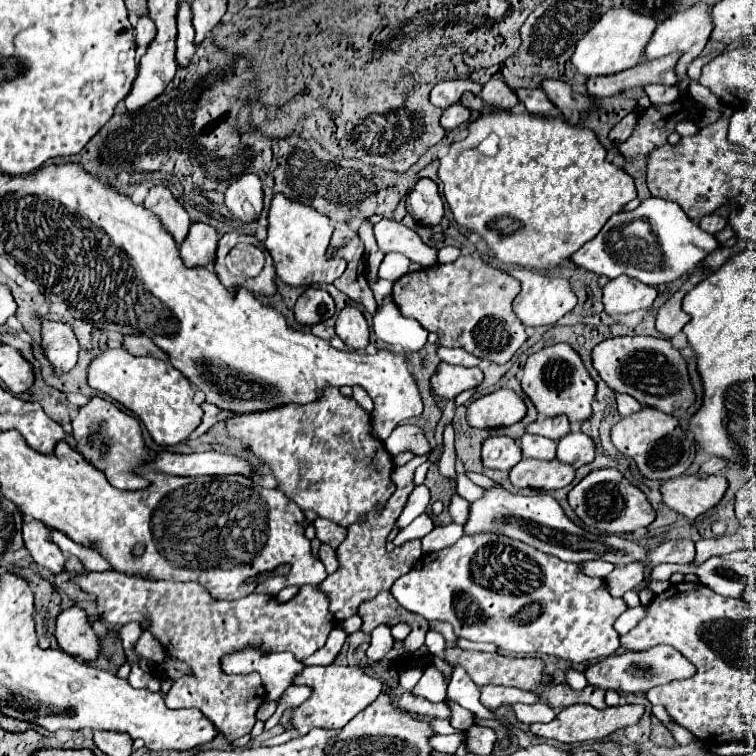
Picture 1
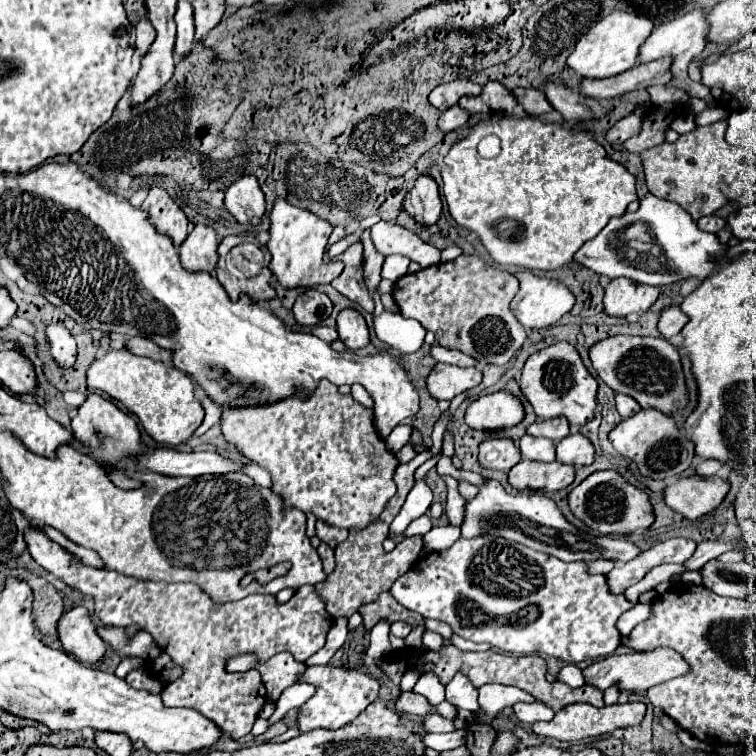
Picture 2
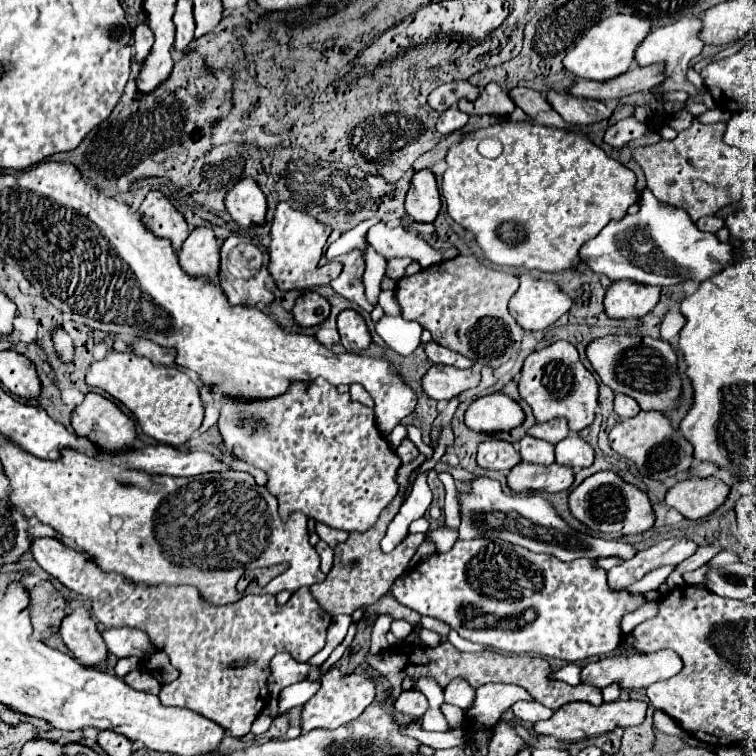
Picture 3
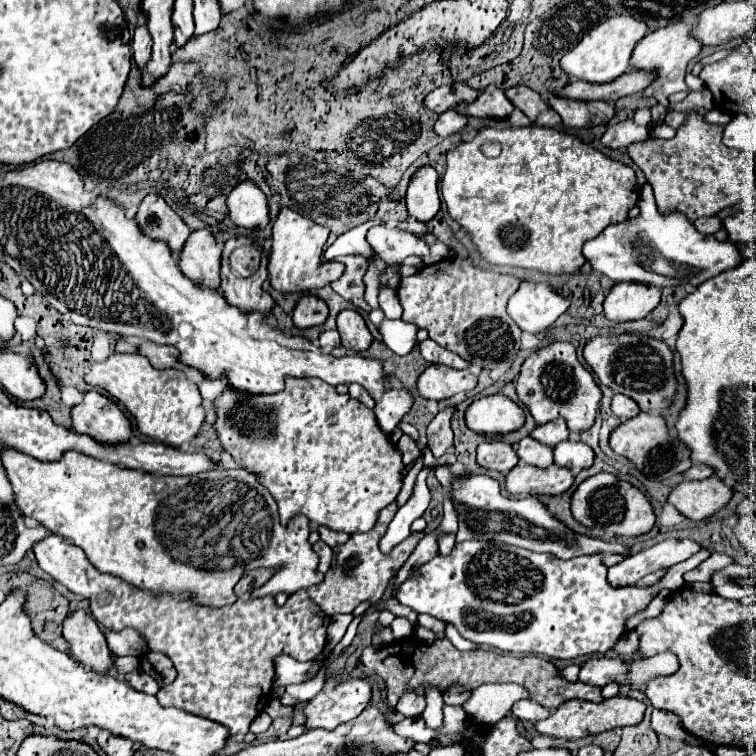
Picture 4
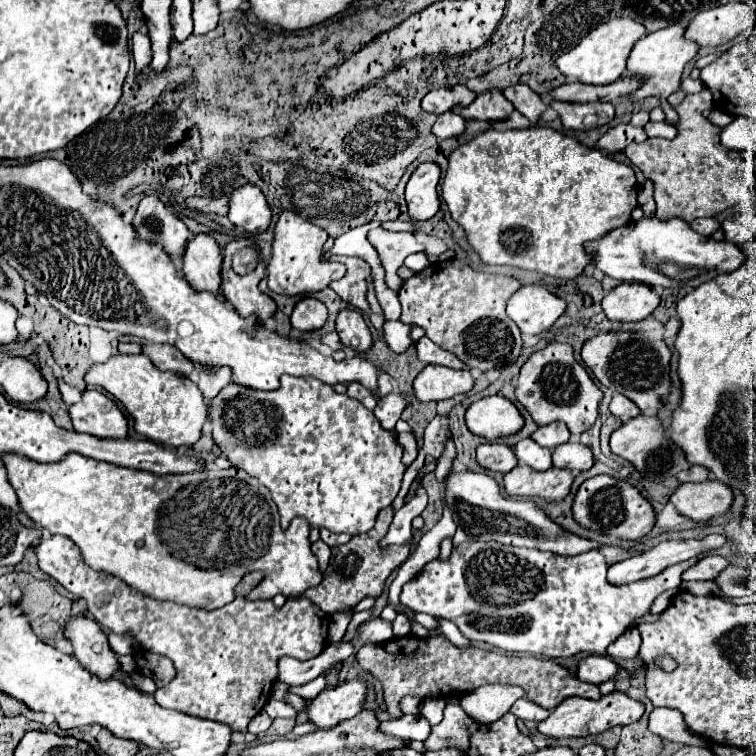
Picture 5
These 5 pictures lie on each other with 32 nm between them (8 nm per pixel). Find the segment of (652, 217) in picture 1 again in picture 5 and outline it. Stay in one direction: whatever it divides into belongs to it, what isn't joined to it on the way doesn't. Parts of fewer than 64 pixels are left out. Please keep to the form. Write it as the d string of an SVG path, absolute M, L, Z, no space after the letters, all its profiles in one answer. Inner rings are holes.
M644 182L638 190L638 206L642 208L642 220L632 220L624 228L614 228L600 240L586 244L586 252L594 258L592 264L602 270L606 276L616 278L620 282L640 282L646 286L662 286L662 288L676 288L676 286L690 286L696 288L702 282L708 282L720 274L734 272L744 260L744 252L732 242L716 242L710 236L700 236L690 228L686 220L672 218L660 220L656 216L654 188L650 182ZM668 262L674 266L672 276L658 272L658 264Z

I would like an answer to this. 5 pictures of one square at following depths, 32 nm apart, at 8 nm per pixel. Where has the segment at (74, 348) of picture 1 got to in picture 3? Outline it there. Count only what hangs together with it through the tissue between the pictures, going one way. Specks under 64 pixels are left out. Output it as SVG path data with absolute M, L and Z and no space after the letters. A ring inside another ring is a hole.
M54 328L50 332L50 338L54 342L54 352L62 362L72 362L74 360L74 342L72 338L62 330L62 328Z

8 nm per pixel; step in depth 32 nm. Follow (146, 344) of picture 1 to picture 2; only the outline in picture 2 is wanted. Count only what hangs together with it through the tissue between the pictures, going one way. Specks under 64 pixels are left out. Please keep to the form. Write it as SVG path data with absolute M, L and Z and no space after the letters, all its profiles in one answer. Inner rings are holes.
M134 336L126 342L126 350L130 350L136 356L148 356L152 360L170 360L172 354L168 350L162 350L160 346L156 346L152 340L148 340L146 336Z

